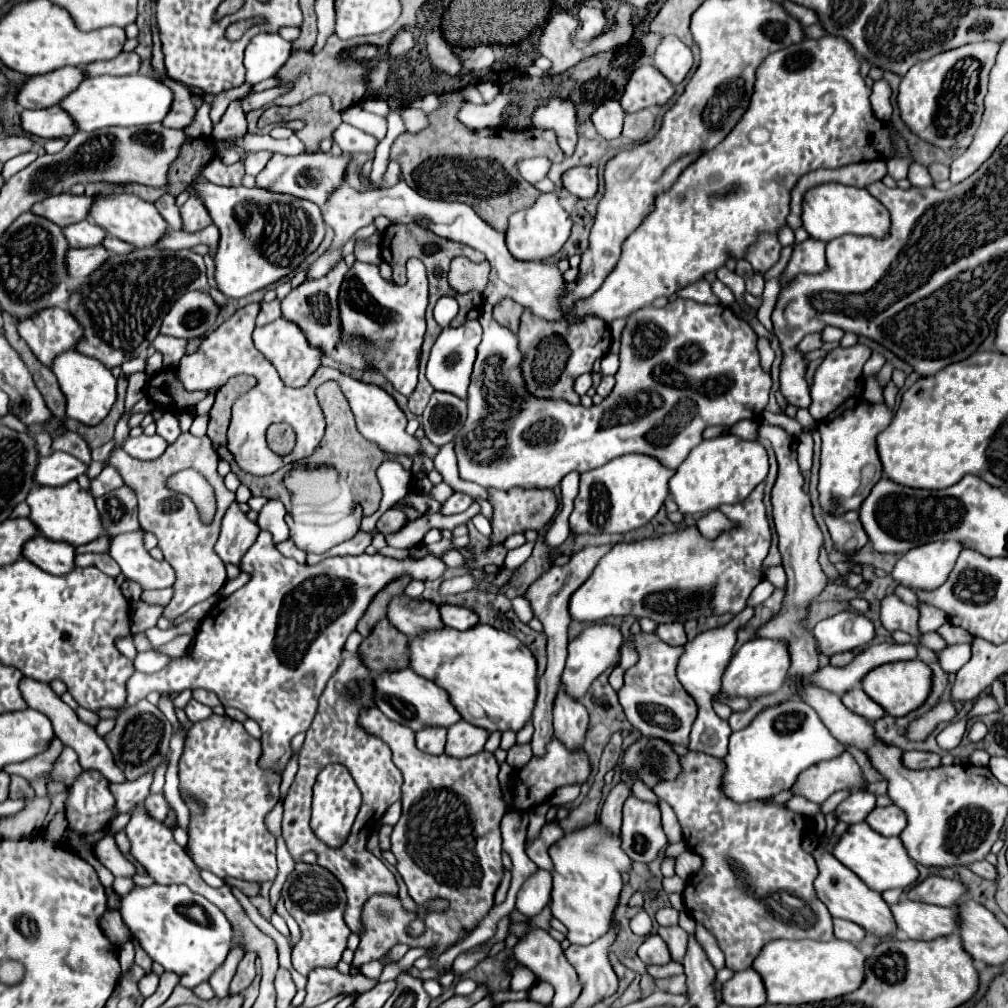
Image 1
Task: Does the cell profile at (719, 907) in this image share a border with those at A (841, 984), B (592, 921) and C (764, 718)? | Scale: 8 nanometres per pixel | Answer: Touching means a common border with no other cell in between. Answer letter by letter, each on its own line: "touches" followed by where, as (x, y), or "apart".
A: touches (787, 939)
B: apart
C: touches (729, 797)

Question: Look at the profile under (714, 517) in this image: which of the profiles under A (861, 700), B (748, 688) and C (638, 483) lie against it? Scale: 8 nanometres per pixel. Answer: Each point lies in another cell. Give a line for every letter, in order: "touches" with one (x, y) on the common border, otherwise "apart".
A: apart
B: apart
C: apart

